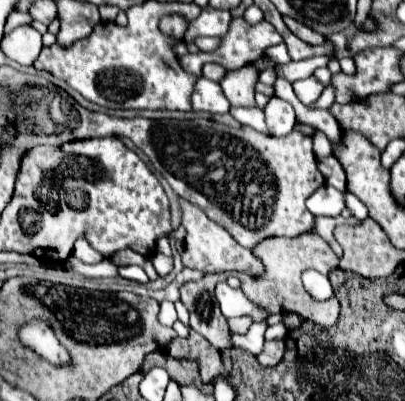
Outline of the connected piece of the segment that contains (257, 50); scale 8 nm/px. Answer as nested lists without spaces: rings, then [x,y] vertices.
[[[233,17],[231,23],[229,23],[229,31],[221,37],[221,43],[219,43],[219,47],[215,51],[211,51],[211,53],[197,53],[197,55],[183,55],[183,57],[179,57],[179,61],[181,61],[183,69],[187,69],[187,73],[191,73],[191,75],[195,75],[199,79],[201,78],[201,67],[205,63],[217,63],[217,65],[223,65],[229,71],[231,69],[239,69],[239,67],[245,67],[249,63],[255,63],[255,61],[263,59],[265,51],[269,47],[281,43],[281,41],[283,41],[281,35],[265,19],[255,23],[255,25],[251,25],[243,17]]]

